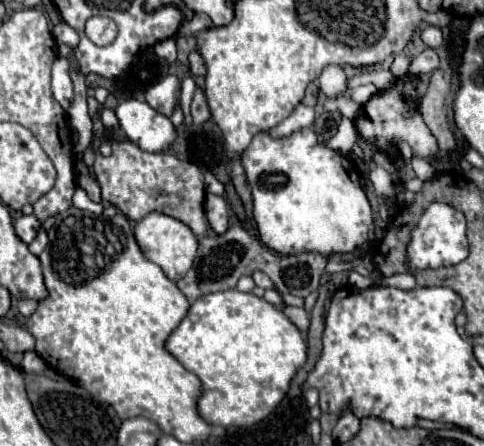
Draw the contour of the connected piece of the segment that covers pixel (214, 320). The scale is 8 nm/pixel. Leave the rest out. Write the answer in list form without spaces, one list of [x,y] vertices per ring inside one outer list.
[[[224,290],[202,296],[196,300],[180,326],[166,340],[166,350],[190,372],[194,372],[204,386],[198,402],[198,412],[212,426],[254,426],[270,416],[284,400],[290,380],[306,362],[306,342],[300,330],[288,320],[288,316],[274,308],[264,298],[250,292]]]

